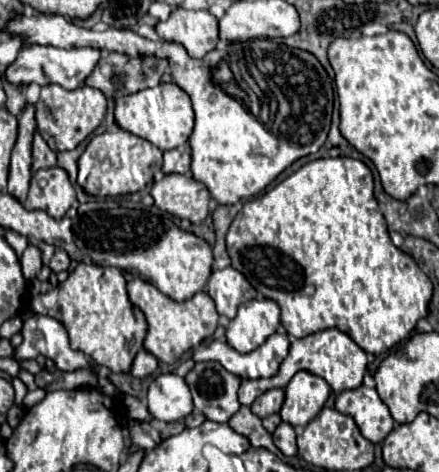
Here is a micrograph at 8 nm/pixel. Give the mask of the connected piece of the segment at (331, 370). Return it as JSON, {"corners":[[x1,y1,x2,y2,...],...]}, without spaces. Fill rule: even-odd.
{"corners":[[326,329,326,331,318,331,318,333,312,333,308,337,302,337,302,339,294,339,292,345,290,345,290,353,288,357,282,361,280,365,280,371,270,377,270,379,254,379,254,381,242,381,238,389,238,401,242,405,252,405,256,397,260,397,264,391,268,389,274,389,274,387,286,387,290,377,294,377,296,371,310,371,314,375,320,375,328,381,328,385,336,391,336,393,342,393,346,389,358,389,362,385,362,379,364,375,368,373,368,359,366,359,366,353,352,341,350,335,342,333,342,331,334,331,334,329]]}

